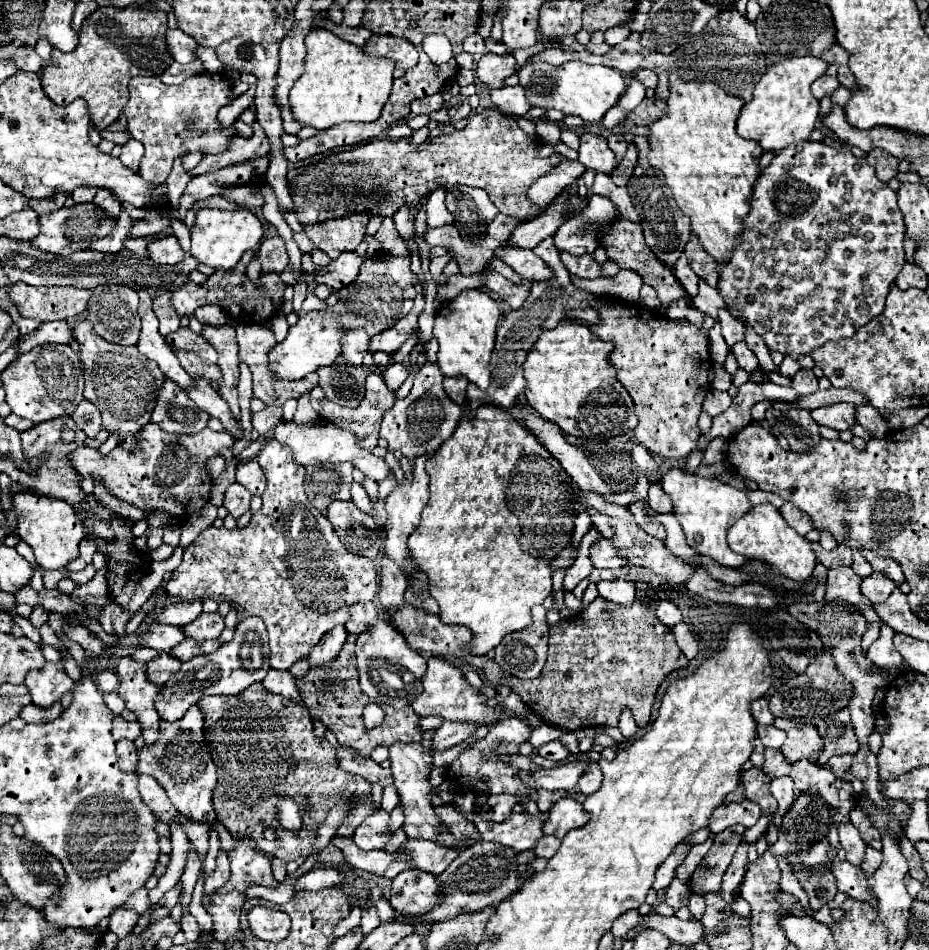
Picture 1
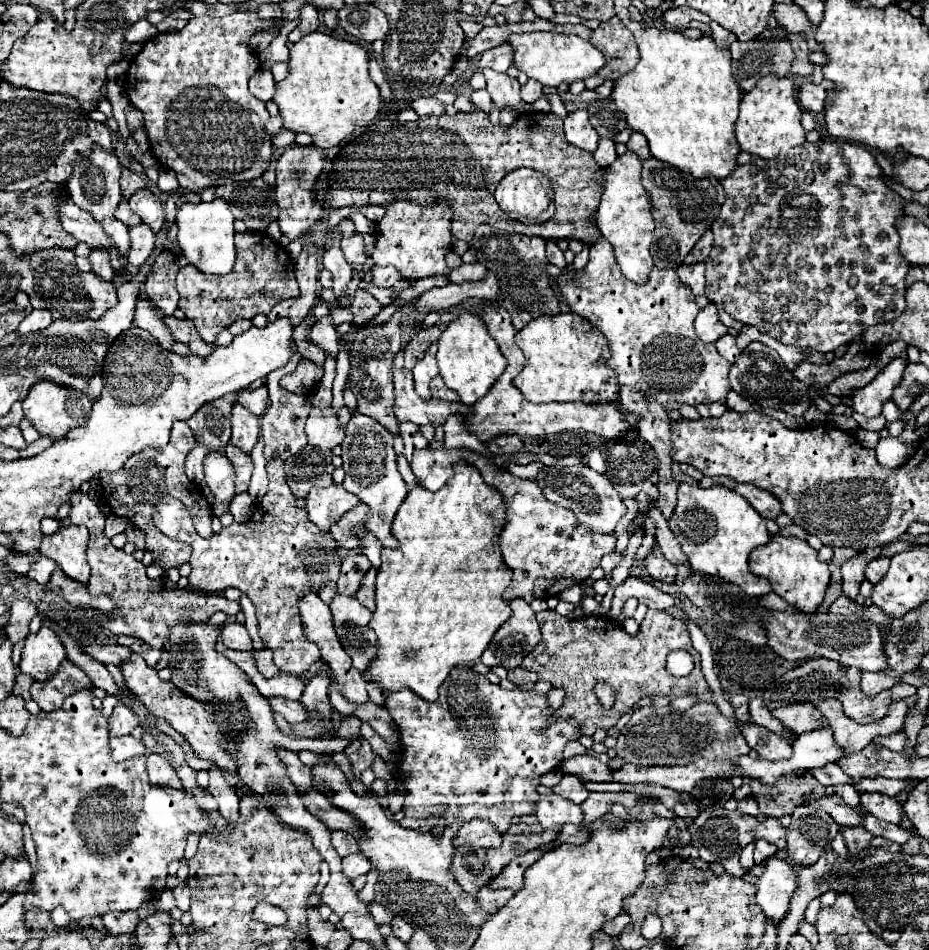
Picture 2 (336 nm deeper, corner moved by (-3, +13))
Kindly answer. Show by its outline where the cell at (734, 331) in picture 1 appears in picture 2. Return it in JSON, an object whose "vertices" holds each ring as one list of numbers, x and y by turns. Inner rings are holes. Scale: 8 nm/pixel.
{"vertices":[[709,303,697,315,697,319,695,319,695,331,697,331,697,335,701,335,701,339,705,343,715,343,719,337,723,337,723,335,729,333,729,327,725,327,721,323,717,307,713,303]]}

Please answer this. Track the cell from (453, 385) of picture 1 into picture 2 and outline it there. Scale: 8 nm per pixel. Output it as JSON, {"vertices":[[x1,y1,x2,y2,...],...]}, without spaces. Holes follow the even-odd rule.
{"vertices":[[437,375,437,377,431,381,431,395,433,395,435,399,441,399,441,401,459,401,459,395,455,395,455,391,451,391,451,389,443,383,441,375]]}

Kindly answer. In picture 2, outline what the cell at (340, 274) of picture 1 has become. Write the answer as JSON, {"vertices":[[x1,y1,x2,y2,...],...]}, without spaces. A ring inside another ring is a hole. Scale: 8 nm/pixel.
{"vertices":[[375,265,369,273,373,275,373,283,377,287,393,287,393,283,401,279,401,275,399,275,399,271,395,271,395,267,379,267,379,265]]}

